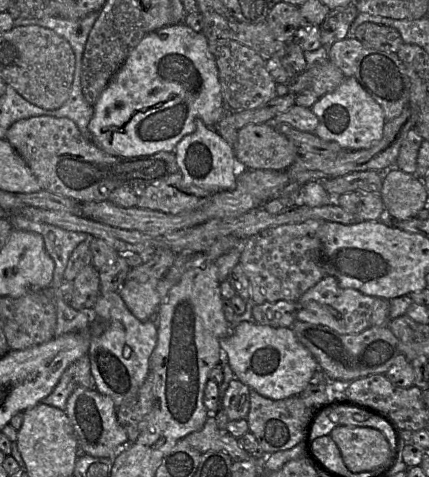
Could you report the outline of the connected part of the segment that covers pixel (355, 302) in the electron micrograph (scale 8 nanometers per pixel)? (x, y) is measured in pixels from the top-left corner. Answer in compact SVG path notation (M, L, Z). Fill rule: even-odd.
M327 275L298 300L300 309L297 320L323 325L340 334L358 334L372 327L371 317L376 299L356 289L342 288L335 277Z

